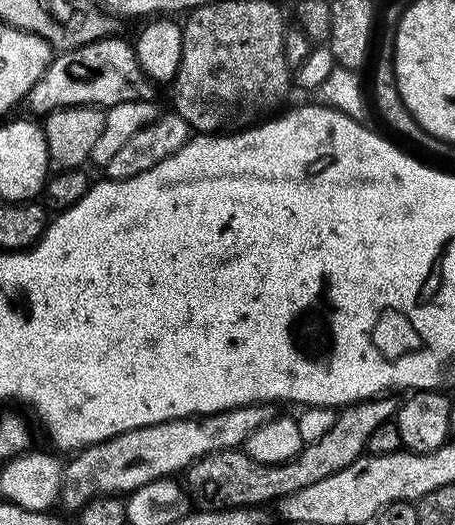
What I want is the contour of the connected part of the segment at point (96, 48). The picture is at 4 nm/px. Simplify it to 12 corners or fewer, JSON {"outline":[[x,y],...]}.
{"outline":[[102,38],[52,57],[30,113],[140,101],[134,45]]}

